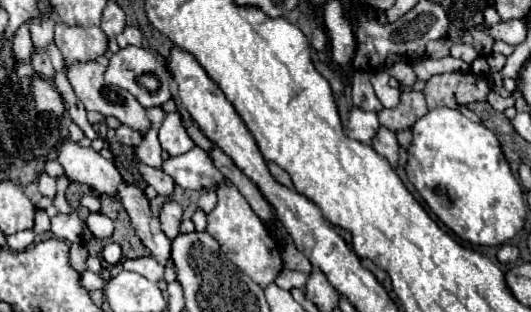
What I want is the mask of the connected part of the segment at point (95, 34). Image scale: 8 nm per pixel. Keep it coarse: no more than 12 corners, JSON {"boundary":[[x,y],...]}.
{"boundary":[[56,24],[66,62],[96,60],[108,50],[98,26]]}

